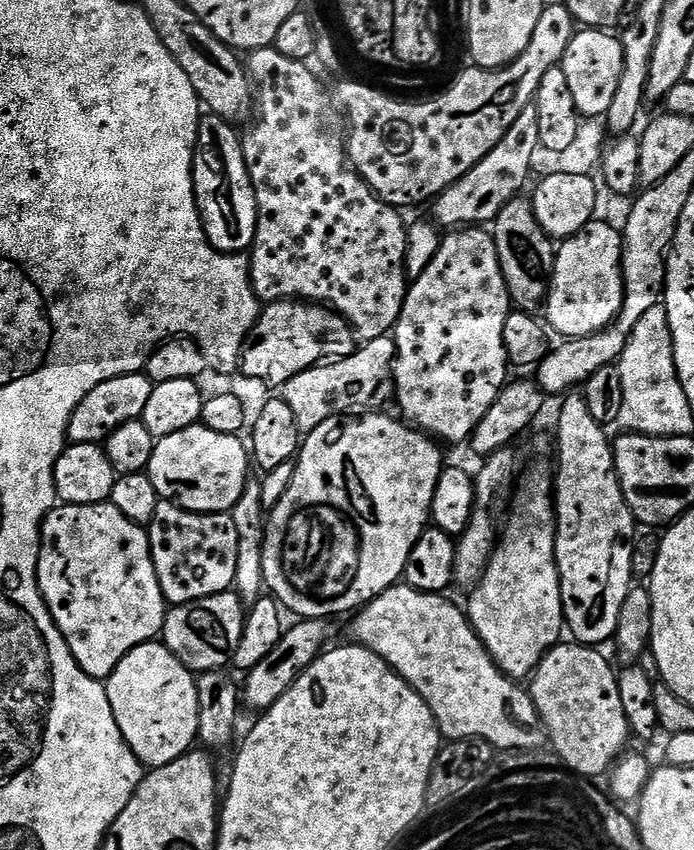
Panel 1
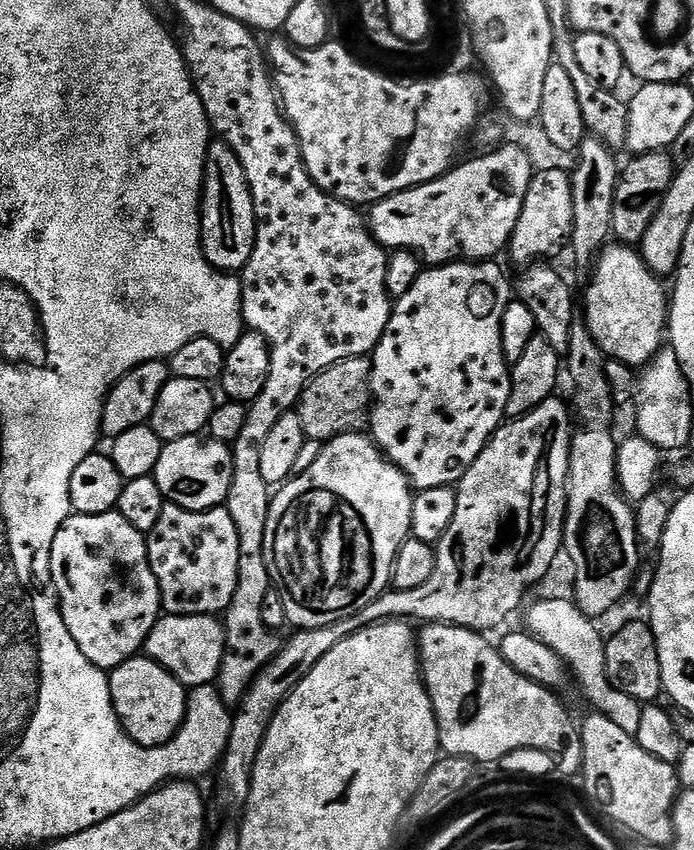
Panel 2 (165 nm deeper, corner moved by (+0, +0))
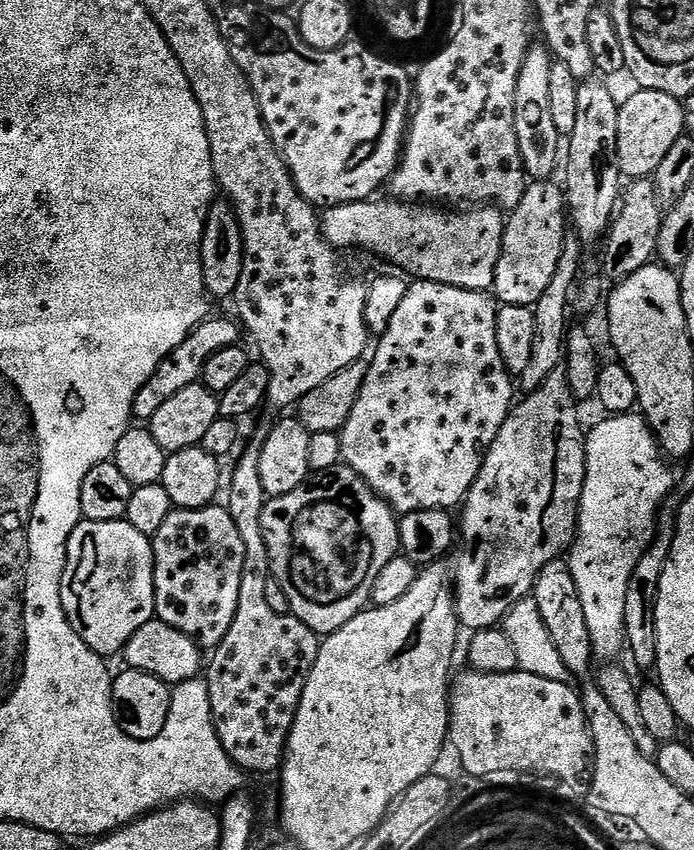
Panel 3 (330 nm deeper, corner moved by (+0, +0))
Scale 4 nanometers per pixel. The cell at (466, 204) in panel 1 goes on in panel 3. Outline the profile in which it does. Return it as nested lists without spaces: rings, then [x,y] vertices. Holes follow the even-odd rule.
[[[397,200],[342,203],[321,211],[320,229],[329,245],[337,250],[362,248],[394,264],[416,280],[434,281],[458,289],[489,291],[501,257],[505,215],[495,206],[478,206],[446,216],[430,204]]]

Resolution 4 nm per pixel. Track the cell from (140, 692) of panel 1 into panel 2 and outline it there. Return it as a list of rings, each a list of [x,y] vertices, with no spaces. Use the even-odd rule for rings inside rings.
[[[137,654],[125,664],[111,669],[108,685],[112,691],[112,704],[116,707],[120,725],[124,727],[124,732],[130,739],[144,748],[157,748],[174,738],[184,715],[188,712],[188,692],[161,664],[148,659],[147,655]]]

